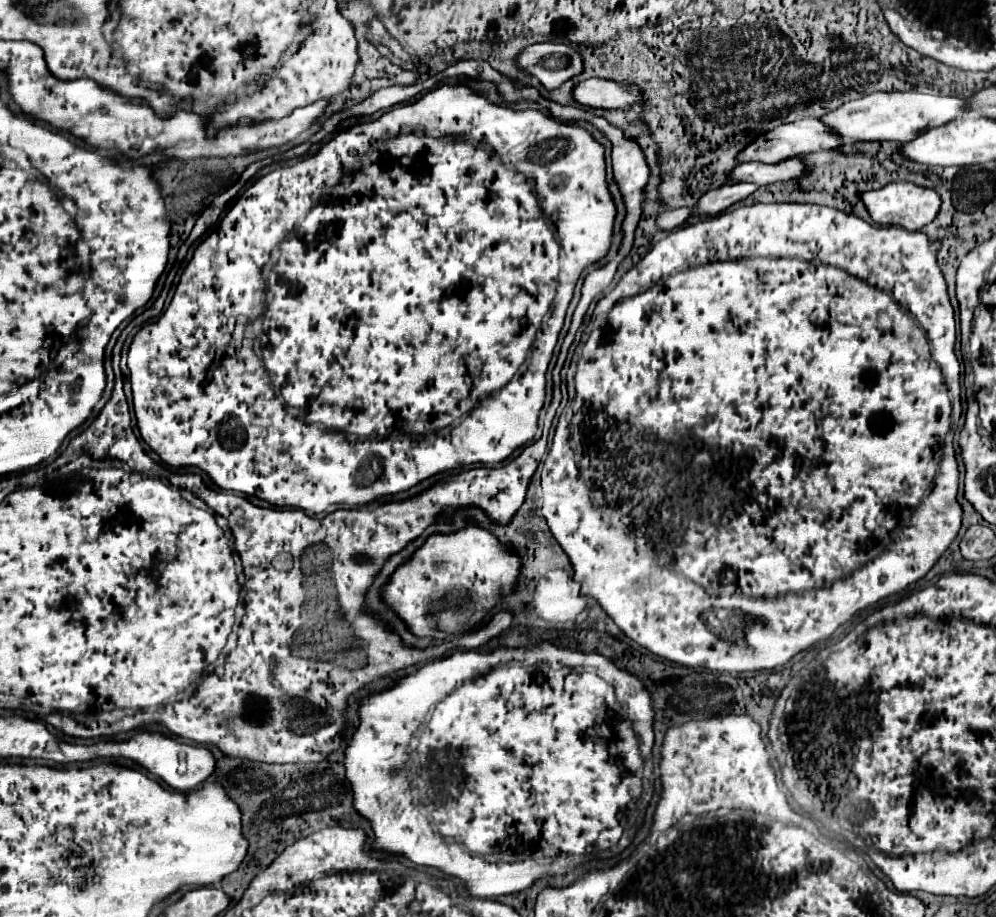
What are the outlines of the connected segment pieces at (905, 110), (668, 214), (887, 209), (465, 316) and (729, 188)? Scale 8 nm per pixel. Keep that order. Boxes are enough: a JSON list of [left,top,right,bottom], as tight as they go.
[[820,92,966,142],[656,210,694,232],[862,182,940,230],[128,83,616,514],[696,184,758,216]]

